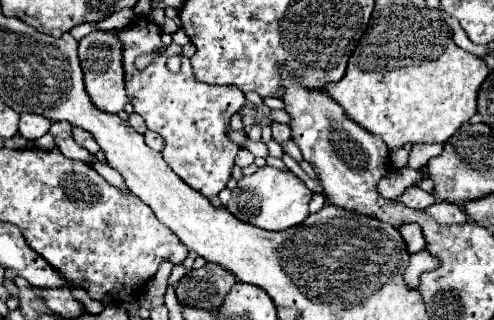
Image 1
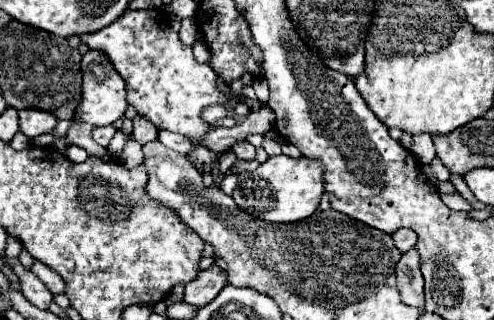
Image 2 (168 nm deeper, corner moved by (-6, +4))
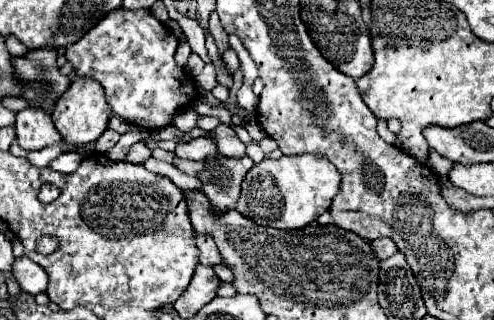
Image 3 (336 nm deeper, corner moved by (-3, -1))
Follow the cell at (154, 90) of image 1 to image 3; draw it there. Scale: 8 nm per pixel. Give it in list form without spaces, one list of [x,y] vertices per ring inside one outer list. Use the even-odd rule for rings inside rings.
[[[117,8],[115,12],[109,12],[91,32],[87,32],[79,42],[71,44],[65,52],[67,62],[73,64],[73,70],[81,78],[91,78],[101,84],[107,96],[107,104],[111,112],[119,118],[129,120],[135,126],[143,126],[149,130],[169,126],[173,116],[179,108],[187,106],[195,98],[195,90],[189,88],[183,92],[185,86],[195,86],[193,80],[175,64],[175,50],[179,40],[145,8],[141,10],[123,10]]]

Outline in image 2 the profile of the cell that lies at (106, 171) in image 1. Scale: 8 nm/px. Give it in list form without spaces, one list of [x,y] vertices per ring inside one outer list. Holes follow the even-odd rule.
[[[88,49],[82,55],[82,75],[84,75],[84,79],[82,79],[82,103],[78,107],[78,117],[74,119],[80,125],[70,127],[68,141],[70,141],[70,145],[80,145],[82,149],[86,149],[88,155],[94,155],[98,159],[110,159],[112,155],[108,153],[108,149],[98,147],[92,141],[90,131],[92,131],[94,125],[112,125],[114,121],[122,119],[122,115],[124,115],[126,107],[128,107],[128,101],[126,101],[126,85],[124,85],[122,77],[118,75],[118,71],[114,71],[108,55],[104,51],[96,51],[96,49]]]

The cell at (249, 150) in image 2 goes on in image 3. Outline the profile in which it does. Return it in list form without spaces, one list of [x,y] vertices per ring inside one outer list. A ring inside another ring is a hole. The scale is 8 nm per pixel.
[[[219,124],[217,130],[213,130],[215,138],[217,138],[217,148],[223,156],[231,156],[231,158],[239,158],[245,154],[245,144],[237,138],[237,134],[233,132],[233,128]]]

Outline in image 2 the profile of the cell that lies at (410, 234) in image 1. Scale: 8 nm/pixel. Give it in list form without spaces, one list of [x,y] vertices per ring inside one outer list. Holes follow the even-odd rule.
[[[398,229],[398,231],[394,233],[394,243],[396,243],[396,247],[398,247],[402,253],[410,251],[412,247],[416,247],[416,241],[418,241],[418,235],[416,235],[412,229]]]

